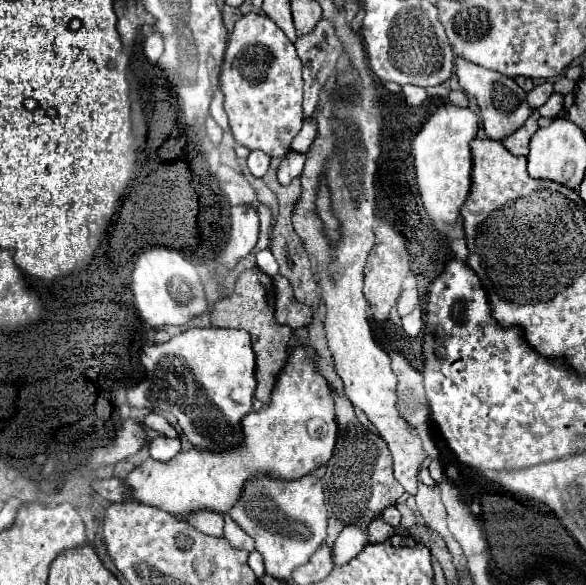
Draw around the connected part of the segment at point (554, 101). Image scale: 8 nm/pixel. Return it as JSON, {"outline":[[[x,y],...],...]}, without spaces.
{"outline":[[[552,93],[550,99],[542,107],[538,107],[540,117],[550,117],[550,119],[558,117],[562,111],[562,103],[564,103],[564,97],[560,93]]]}

